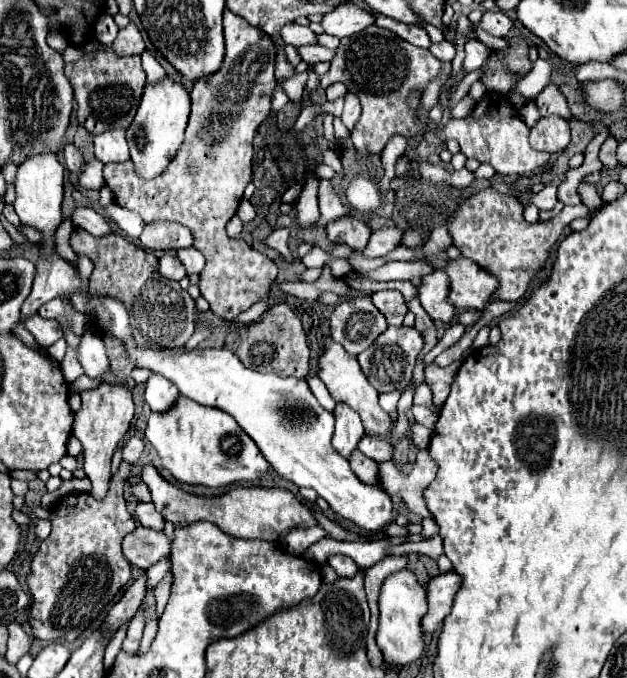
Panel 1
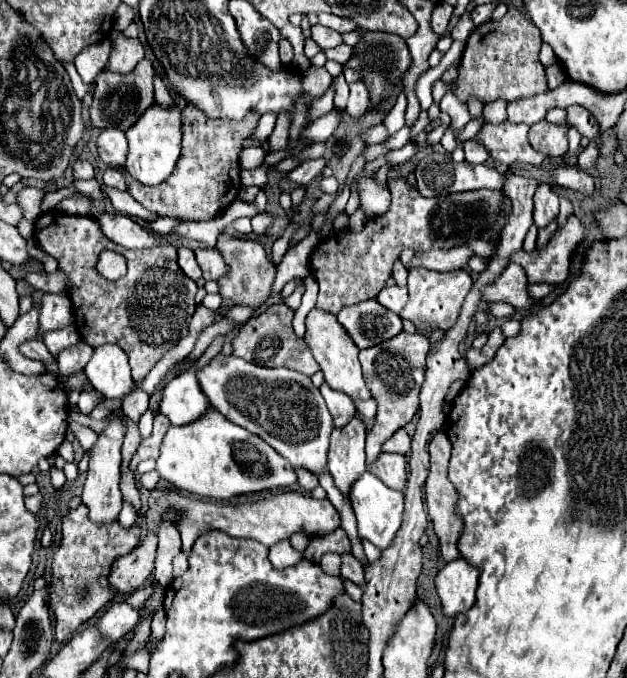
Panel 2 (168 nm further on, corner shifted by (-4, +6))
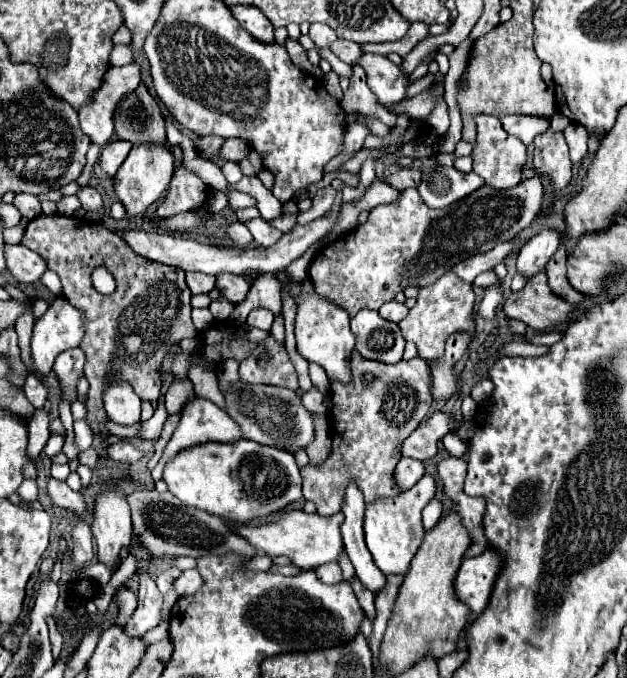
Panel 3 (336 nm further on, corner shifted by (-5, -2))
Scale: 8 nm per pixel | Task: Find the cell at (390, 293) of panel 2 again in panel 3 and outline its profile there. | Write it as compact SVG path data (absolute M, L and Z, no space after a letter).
M391 300L391 302L387 302L387 304L383 304L381 308L379 308L379 314L381 314L381 318L385 318L385 320L391 320L391 322L401 322L405 316L407 316L407 306L405 304L399 304L397 300Z

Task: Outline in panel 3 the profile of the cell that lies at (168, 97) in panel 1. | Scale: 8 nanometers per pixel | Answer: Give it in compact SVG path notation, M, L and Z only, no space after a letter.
M133 146L127 160L117 170L113 182L115 182L115 196L125 206L125 212L129 218L139 218L153 202L161 198L165 188L169 186L173 176L173 150L165 146Z

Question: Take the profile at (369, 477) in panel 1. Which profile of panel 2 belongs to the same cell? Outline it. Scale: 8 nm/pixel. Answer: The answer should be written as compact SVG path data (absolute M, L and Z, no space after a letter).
M382 452L372 464L366 464L366 470L380 478L388 488L404 490L406 488L406 456Z

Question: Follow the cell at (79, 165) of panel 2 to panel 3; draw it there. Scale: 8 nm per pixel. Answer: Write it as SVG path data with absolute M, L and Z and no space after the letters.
M93 186L81 188L77 196L79 196L83 208L87 210L87 214L97 214L97 212L103 210L103 198L101 198L101 194Z

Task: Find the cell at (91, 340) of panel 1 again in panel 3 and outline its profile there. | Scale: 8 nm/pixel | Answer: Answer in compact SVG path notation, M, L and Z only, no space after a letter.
M115 382L107 388L105 410L111 422L121 426L135 426L141 420L141 400L127 382Z

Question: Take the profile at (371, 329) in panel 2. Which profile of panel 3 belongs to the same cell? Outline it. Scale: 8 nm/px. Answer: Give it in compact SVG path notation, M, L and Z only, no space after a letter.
M359 310L355 318L351 318L351 330L357 338L357 350L363 358L369 360L377 360L383 364L393 364L399 362L403 358L403 350L405 350L405 338L401 336L401 330L397 324L383 320L379 316L379 312L371 312L371 310Z

